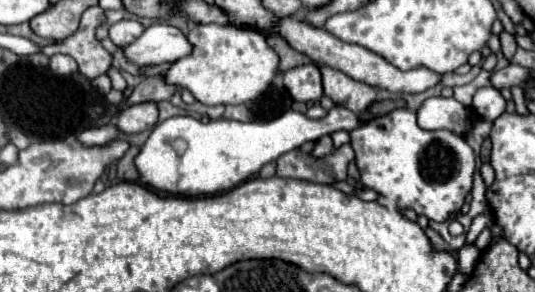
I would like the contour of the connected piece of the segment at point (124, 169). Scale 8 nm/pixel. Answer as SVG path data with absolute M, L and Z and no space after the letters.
M131 147L127 153L125 153L125 157L117 163L117 177L121 179L121 181L137 181L137 169L135 169L135 165L133 165L133 157L137 155L137 151L139 151L139 147Z

